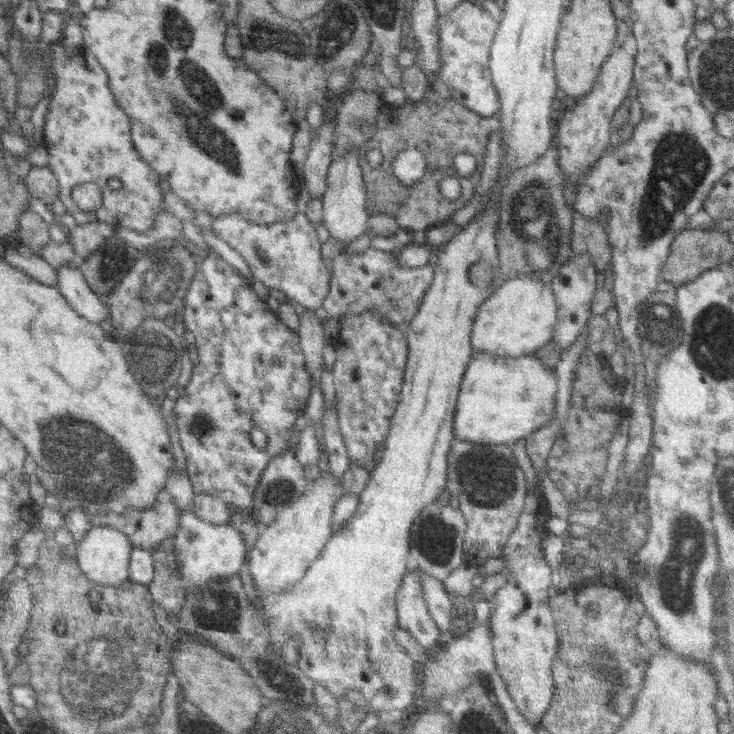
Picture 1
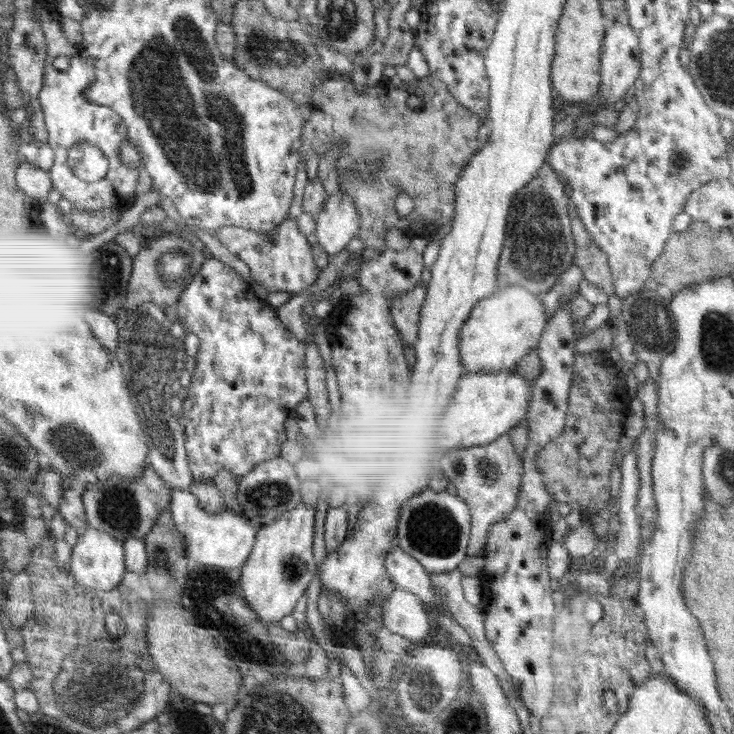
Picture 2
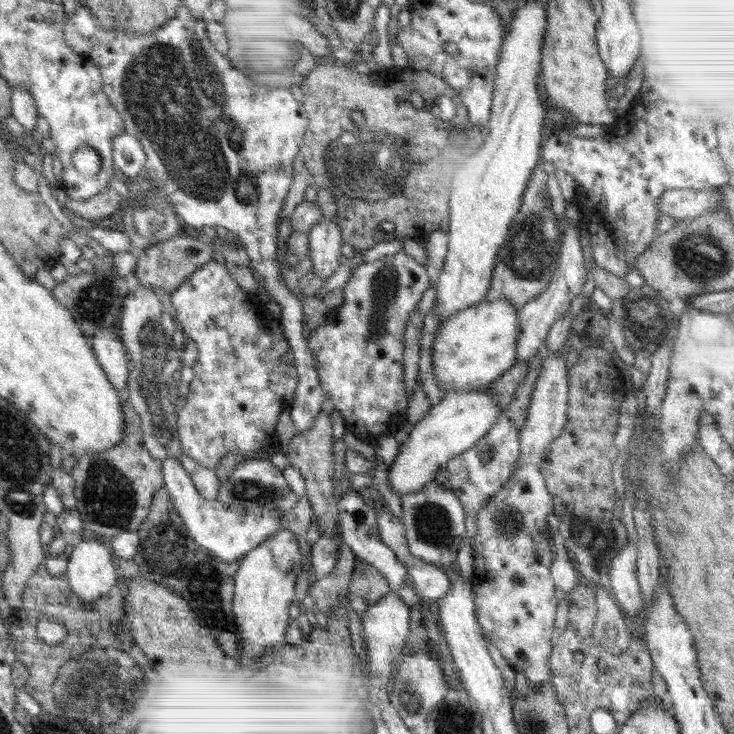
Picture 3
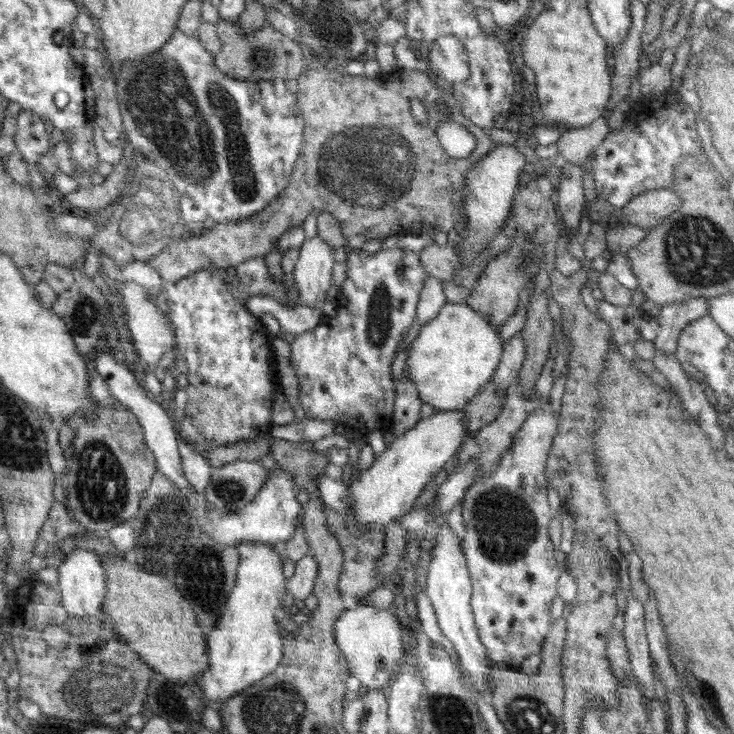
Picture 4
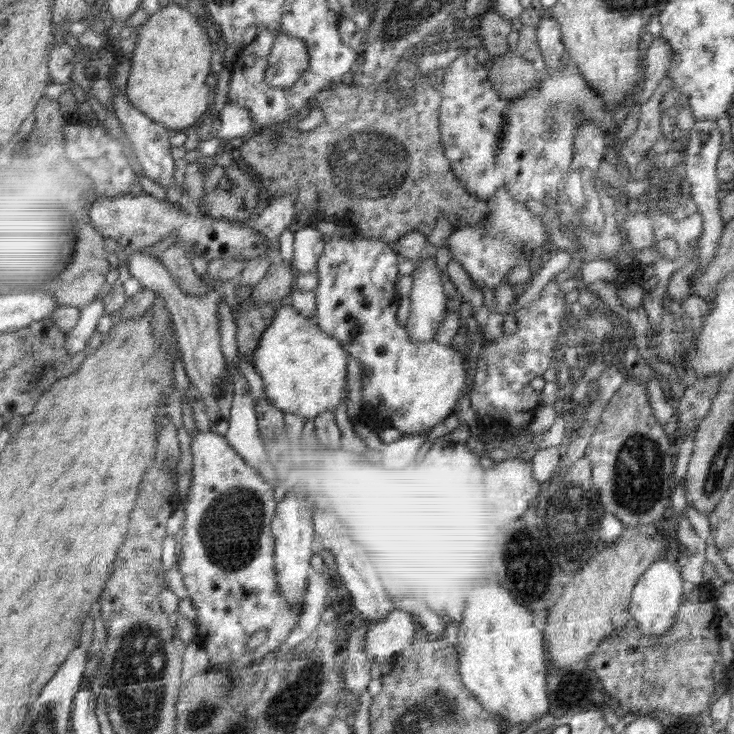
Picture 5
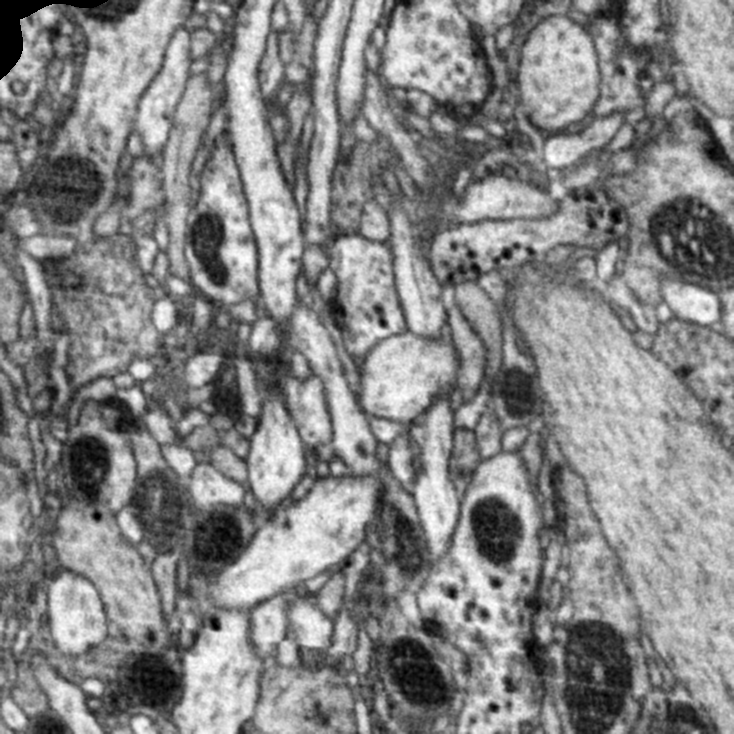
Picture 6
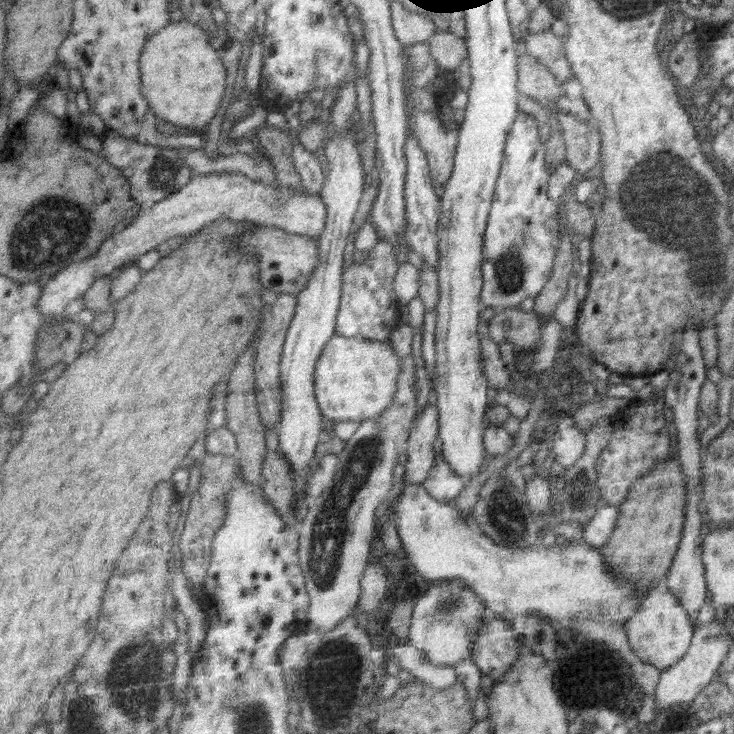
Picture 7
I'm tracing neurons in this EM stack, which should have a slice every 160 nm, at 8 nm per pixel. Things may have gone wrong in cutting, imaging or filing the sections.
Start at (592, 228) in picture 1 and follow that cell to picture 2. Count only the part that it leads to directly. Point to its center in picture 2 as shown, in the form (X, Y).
(594, 263)

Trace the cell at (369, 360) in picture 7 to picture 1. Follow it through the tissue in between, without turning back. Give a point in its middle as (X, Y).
(521, 317)

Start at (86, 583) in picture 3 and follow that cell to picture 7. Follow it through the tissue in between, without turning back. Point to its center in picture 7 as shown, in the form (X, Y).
(660, 633)

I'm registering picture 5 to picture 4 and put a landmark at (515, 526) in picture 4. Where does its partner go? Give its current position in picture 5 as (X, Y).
(218, 526)

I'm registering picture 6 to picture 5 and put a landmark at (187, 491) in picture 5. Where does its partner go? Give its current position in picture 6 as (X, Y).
(546, 491)

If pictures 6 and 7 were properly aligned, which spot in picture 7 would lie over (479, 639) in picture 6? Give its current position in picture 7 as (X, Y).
(254, 639)

